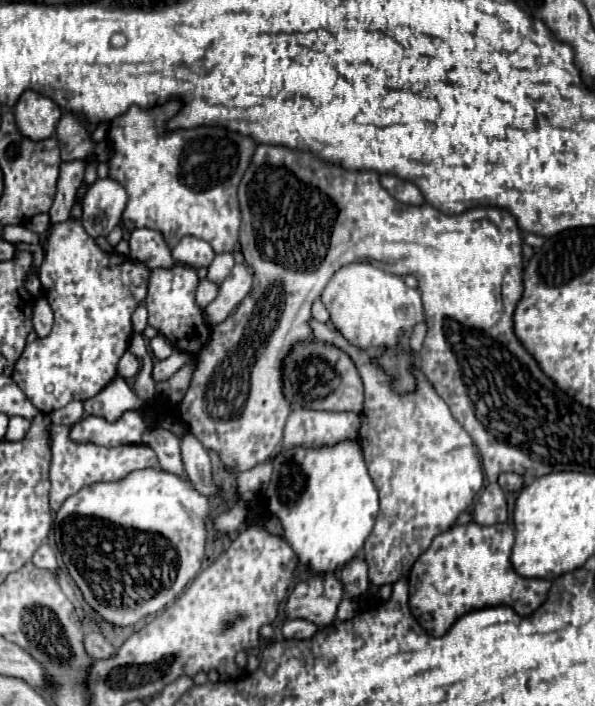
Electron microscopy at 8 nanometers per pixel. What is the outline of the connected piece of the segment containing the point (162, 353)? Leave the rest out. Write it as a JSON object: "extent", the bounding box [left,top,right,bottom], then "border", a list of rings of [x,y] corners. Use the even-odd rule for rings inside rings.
{"extent":[151,335,173,359],"border":[[[161,335],[151,339],[151,349],[157,359],[167,359],[173,353],[173,345],[169,341],[165,341],[165,337],[161,337]]]}

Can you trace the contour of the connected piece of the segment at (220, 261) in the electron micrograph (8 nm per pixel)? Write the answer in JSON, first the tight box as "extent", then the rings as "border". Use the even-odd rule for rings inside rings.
{"extent":[207,253,235,285],"border":[[[219,253],[213,263],[209,265],[209,273],[207,273],[207,279],[215,285],[219,285],[233,269],[235,261],[233,261],[233,255],[231,253]]]}

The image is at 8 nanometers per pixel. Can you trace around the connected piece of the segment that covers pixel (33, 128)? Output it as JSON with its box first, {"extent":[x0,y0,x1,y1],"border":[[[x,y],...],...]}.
{"extent":[15,91,61,141],"border":[[[25,91],[19,97],[19,103],[15,105],[17,127],[31,141],[49,139],[55,133],[59,117],[61,117],[59,105],[37,91]]]}

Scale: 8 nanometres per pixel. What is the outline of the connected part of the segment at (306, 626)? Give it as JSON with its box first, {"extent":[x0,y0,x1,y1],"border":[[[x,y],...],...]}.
{"extent":[283,619,317,639],"border":[[[287,619],[283,625],[285,639],[311,639],[315,631],[317,631],[317,625],[305,619]]]}

